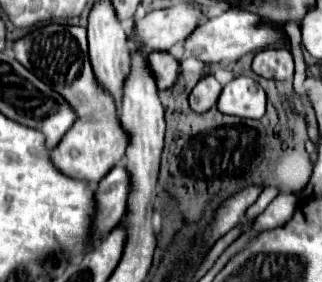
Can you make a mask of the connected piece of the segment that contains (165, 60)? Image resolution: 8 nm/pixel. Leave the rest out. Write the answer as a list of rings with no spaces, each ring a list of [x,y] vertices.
[[[150,52],[148,54],[148,68],[156,74],[158,90],[170,88],[178,78],[178,60],[168,52]]]

